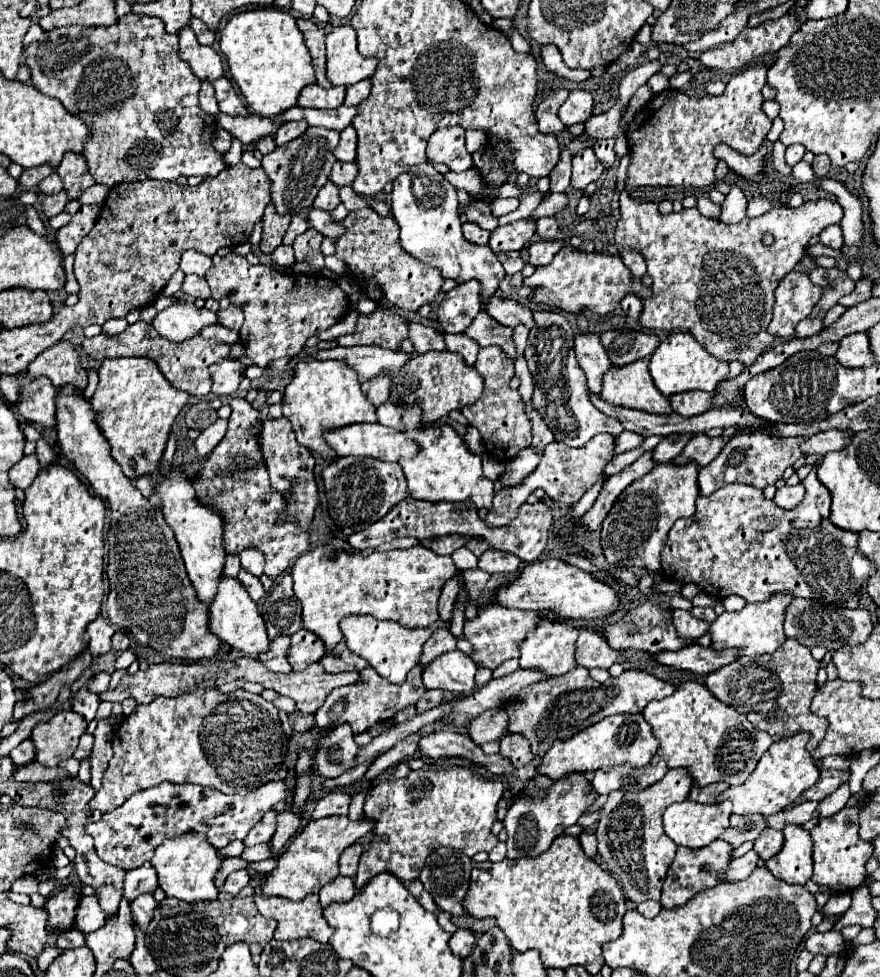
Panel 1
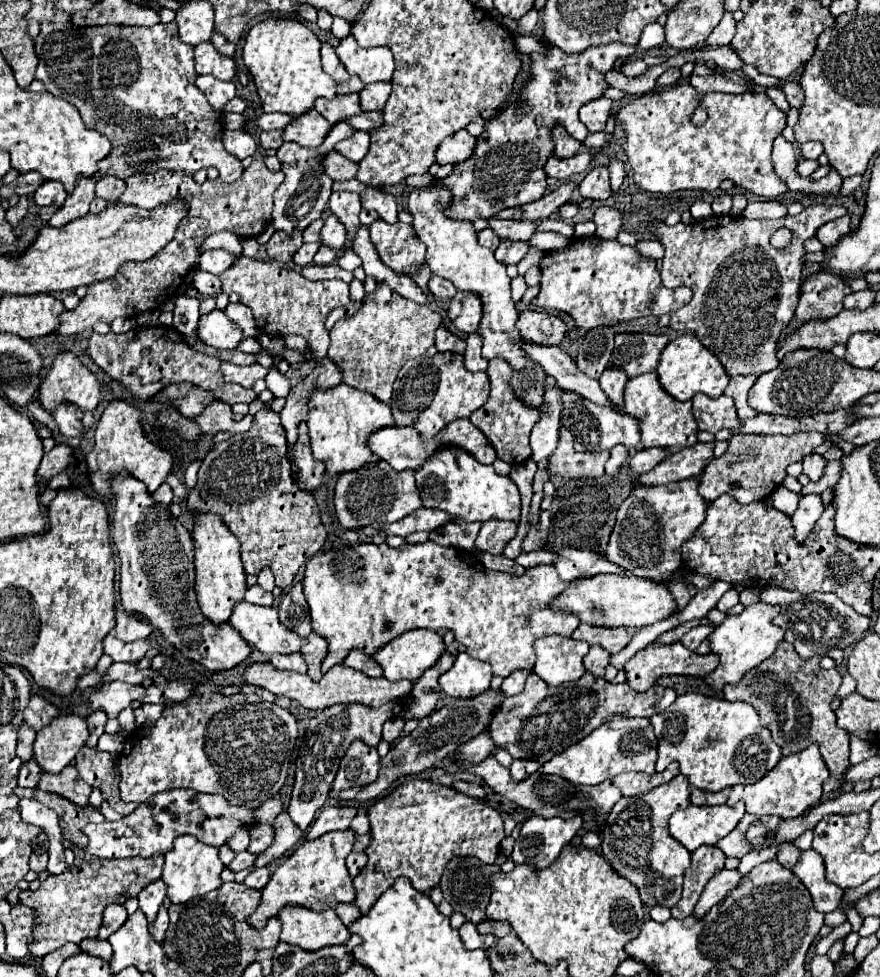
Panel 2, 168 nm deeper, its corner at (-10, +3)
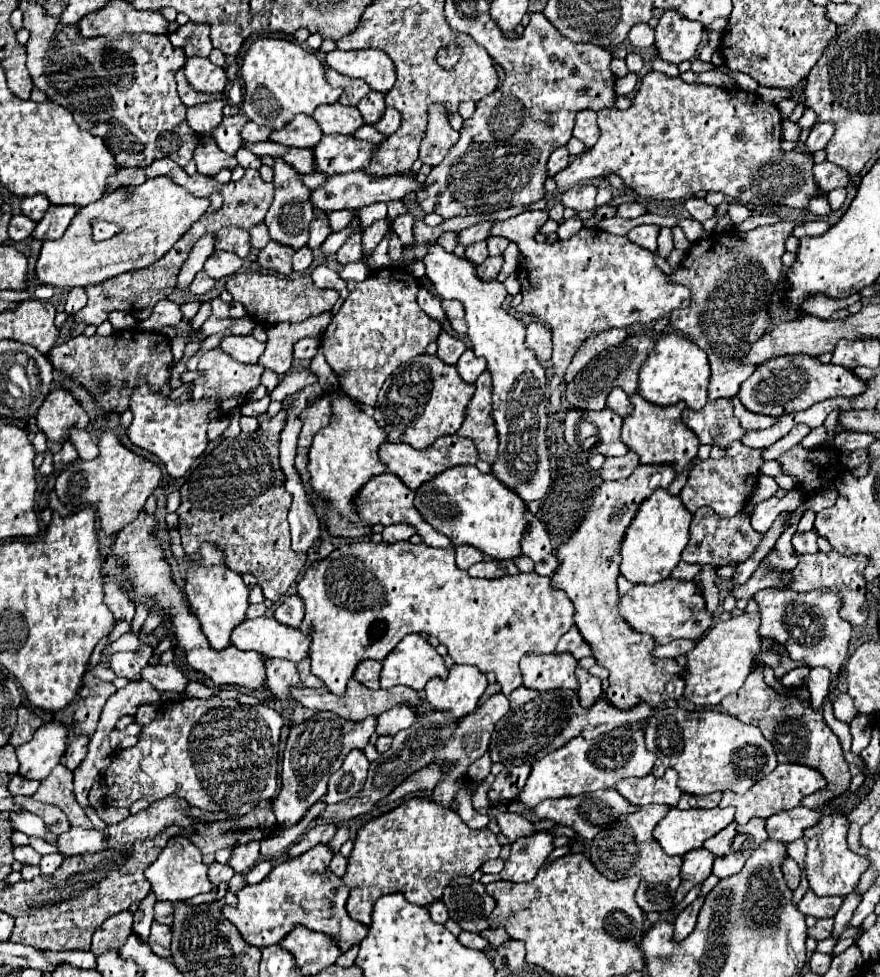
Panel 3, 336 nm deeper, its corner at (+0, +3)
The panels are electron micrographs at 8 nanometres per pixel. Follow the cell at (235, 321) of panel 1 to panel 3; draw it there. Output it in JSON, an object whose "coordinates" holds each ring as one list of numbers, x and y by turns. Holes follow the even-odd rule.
{"coordinates":[[212,299,212,313,218,319,228,319,230,317,230,305,224,303,222,299]]}

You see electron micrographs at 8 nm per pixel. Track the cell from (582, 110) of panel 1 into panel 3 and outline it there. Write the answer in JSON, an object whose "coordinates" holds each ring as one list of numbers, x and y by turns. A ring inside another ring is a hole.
{"coordinates":[[592,109,578,111,576,125,574,125,574,137,578,137,588,149,594,147,594,143,600,137,600,129,596,125,596,111,592,111]]}

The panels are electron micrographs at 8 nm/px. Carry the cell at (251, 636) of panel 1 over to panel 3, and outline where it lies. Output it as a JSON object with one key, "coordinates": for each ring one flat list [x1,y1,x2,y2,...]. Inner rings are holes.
{"coordinates":[[274,617,244,619,230,637,232,645,242,651,256,651,264,657,280,657,298,663,310,651,310,637,300,629,286,627]]}

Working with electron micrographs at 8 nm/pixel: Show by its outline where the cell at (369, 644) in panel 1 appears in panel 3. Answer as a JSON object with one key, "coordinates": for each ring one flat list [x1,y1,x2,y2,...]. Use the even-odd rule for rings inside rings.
{"coordinates":[[406,635,382,661,380,687,408,685,422,691,432,677,446,677,446,673,440,653,422,635]]}

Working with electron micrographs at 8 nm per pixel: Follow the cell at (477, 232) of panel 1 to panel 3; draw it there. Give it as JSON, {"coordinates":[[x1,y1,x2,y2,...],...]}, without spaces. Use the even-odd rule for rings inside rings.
{"coordinates":[[486,241,480,243,472,243,466,247,466,259,474,261,476,265,480,265,484,259,488,257,488,249,486,249]]}

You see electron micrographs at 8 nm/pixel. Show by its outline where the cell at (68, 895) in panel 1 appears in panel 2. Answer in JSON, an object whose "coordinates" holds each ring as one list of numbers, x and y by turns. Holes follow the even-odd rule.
{"coordinates":[[154,853,148,859,140,859,140,857,138,859,136,857,134,859,92,859,90,863,88,861,76,863,60,875,50,875,46,881,42,881,38,891,30,891,30,889,22,891,20,903,30,907,36,913,36,921,38,921,36,929,32,933,32,945,28,945,30,953,34,957,44,957,68,941,78,945,84,939,96,939,100,925,102,925,102,915,104,915,106,905,112,905,112,903,122,905,132,895,138,897,138,893,140,893,140,889,144,889,144,885,150,885,152,881,160,879,160,873,162,873,162,853]]}

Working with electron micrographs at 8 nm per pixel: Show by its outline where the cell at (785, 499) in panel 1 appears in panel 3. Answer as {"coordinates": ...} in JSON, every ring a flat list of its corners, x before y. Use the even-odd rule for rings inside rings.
{"coordinates":[[796,531,794,537,792,537,792,545,794,545,794,551,798,551,798,553,816,553,818,551,814,533]]}

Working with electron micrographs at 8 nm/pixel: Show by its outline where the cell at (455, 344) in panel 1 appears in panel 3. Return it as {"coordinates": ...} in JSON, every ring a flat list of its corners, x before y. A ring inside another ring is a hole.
{"coordinates":[[468,347,468,349,462,353,462,357,460,357,460,361,458,361,456,367,458,367,458,373,460,373,460,377,462,377,464,381,474,383,476,377,486,369,486,361,480,359,480,357,474,357,472,349]]}

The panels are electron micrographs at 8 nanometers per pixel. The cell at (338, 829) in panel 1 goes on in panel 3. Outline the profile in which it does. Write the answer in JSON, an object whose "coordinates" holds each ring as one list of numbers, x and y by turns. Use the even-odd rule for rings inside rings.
{"coordinates":[[318,843,318,847,312,847,310,851,302,853,300,857,288,859,284,863,278,863,264,881,258,885,246,885,236,893,238,905,226,907,224,917,236,925,240,935,246,943,256,947,266,947,280,943,282,937,294,927,296,923,306,925,308,929,328,933,338,939,338,945,342,951,350,949,352,945,358,945,362,937,366,937,366,925,354,921,346,913,346,899,348,889,330,871,330,861,334,857,334,851,326,843]]}

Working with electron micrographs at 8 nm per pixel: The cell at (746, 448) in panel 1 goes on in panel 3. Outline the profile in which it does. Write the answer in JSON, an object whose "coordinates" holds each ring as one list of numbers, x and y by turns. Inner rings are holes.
{"coordinates":[[734,441,734,445,726,447,726,455,722,459,700,461,690,471,688,483,680,491,680,499,686,505,686,509,690,513,694,513,698,507,708,505,722,517,732,517,738,511,742,511,752,497,752,489,756,487,760,467,764,465,762,453,764,453,764,449,750,449,750,447,742,445,742,441]]}

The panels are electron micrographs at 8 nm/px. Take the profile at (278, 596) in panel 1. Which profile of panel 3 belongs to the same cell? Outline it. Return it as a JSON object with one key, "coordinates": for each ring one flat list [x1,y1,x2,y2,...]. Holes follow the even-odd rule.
{"coordinates":[[298,595,286,597,274,611,274,619,280,621,282,625,288,625,288,627,298,627,302,617,304,617,304,605]]}

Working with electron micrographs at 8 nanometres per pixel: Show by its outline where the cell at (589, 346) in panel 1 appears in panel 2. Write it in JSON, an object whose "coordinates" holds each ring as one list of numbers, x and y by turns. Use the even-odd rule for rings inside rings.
{"coordinates":[[608,367,600,377,602,391,608,395,610,401,614,401,614,405,618,409,624,409,624,385,626,385,626,381,628,381,628,377,624,375,624,371,616,369,616,367]]}

